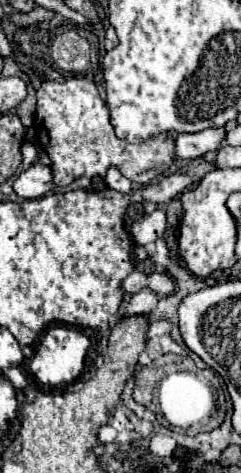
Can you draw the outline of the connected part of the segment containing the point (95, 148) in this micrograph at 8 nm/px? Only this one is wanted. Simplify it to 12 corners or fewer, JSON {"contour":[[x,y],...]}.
{"contour":[[88,77],[42,81],[34,127],[58,187],[174,163],[174,135],[116,137]]}

